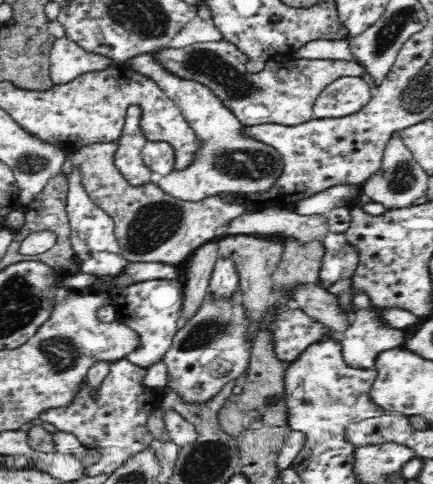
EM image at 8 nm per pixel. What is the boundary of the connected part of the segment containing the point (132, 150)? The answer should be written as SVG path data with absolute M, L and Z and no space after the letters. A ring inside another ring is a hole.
M136 104L127 108L125 124L118 137L118 150L114 152L114 165L133 186L154 183L151 170L142 160L142 148L149 140L140 127L140 118L142 118L142 108Z

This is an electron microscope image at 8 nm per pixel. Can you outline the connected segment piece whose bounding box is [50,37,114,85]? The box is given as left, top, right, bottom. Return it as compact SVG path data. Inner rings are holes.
M68 38L55 40L50 52L50 79L55 85L70 82L80 74L108 69L114 60L83 50Z

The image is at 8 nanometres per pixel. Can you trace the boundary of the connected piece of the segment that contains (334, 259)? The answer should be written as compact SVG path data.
M328 232L322 241L325 253L321 260L319 280L323 282L320 286L328 289L340 280L351 278L358 266L359 258L358 251L346 242L344 232Z

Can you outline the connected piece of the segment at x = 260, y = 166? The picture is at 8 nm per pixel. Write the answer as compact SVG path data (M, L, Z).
M154 53L128 59L125 65L153 80L173 100L199 140L197 155L189 167L172 171L157 185L166 194L180 200L198 202L218 194L256 194L272 189L282 174L282 155L274 147L242 133L245 124L222 103L208 86L186 80L168 71L154 59Z

